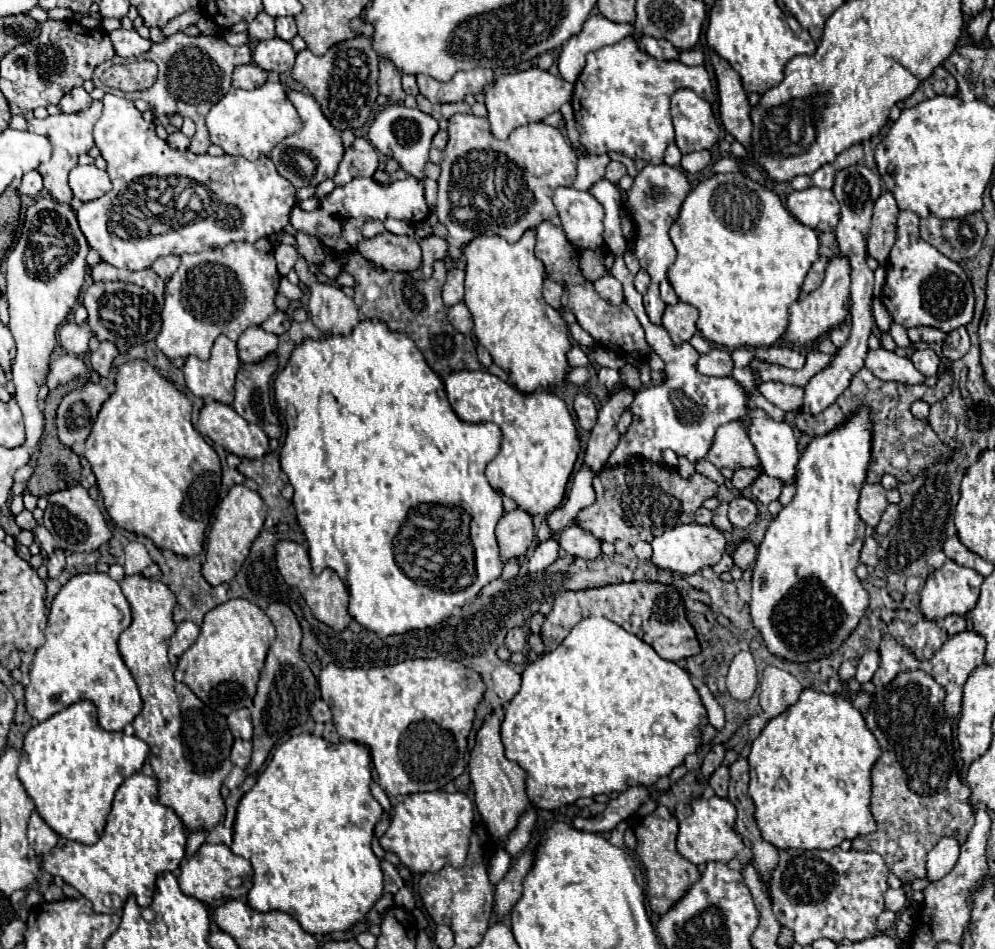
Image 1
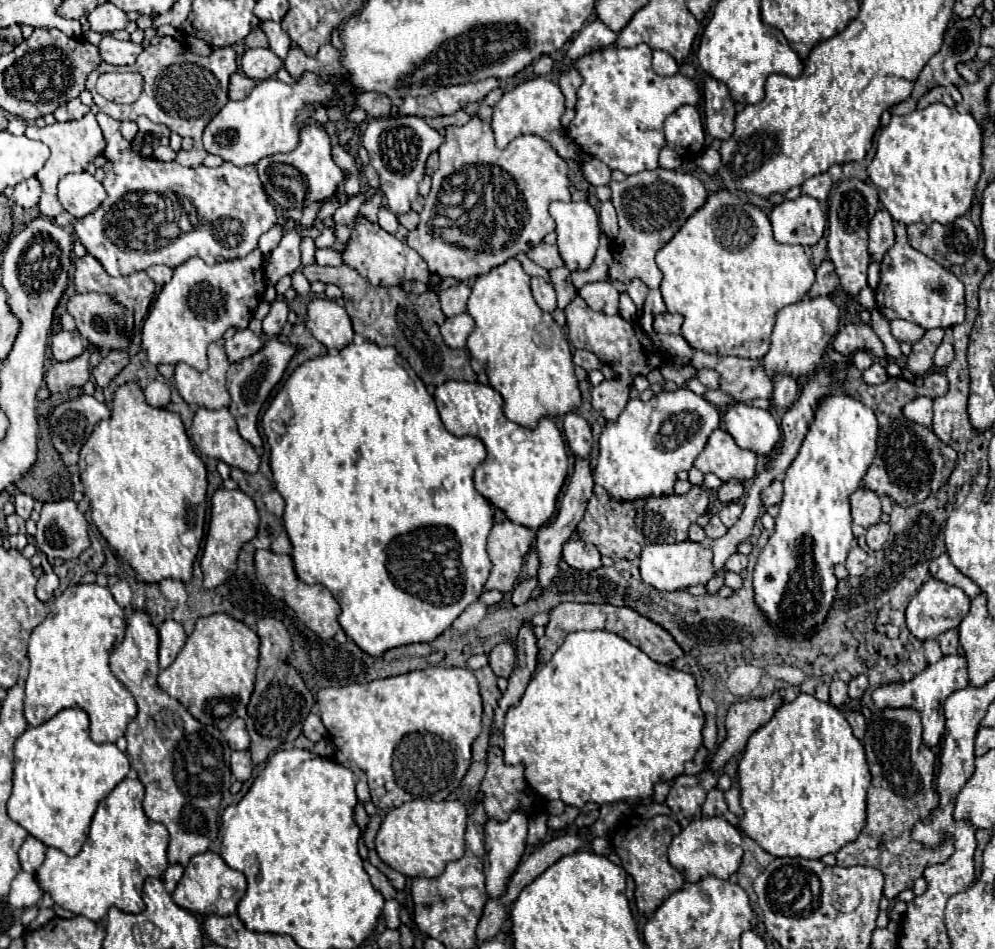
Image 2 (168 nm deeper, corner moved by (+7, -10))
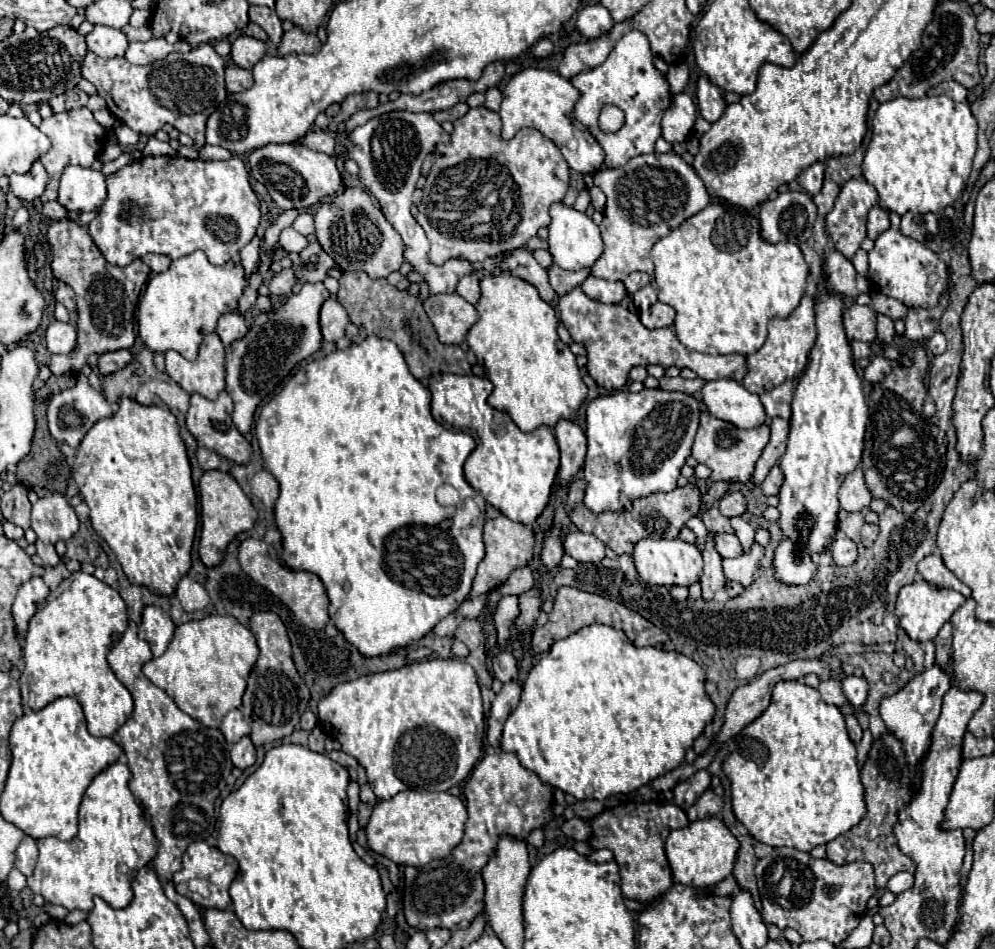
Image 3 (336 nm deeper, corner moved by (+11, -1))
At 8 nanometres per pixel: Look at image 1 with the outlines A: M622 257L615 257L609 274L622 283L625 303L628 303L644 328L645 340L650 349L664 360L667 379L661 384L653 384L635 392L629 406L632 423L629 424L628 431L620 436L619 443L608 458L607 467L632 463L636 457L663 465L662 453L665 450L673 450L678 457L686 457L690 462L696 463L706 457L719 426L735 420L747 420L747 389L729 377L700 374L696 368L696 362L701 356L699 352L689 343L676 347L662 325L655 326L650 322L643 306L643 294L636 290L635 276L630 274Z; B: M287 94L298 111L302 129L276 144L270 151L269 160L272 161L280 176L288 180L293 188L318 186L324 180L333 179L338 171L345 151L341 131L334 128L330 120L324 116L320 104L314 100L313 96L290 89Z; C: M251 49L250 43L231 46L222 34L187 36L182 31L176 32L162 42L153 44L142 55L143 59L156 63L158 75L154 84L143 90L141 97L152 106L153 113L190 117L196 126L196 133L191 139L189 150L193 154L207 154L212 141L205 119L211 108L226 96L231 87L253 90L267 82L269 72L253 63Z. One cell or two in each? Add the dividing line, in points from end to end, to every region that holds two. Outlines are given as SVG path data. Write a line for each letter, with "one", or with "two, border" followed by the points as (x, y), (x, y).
A: one
B: one
C: two, border (252, 63), (240, 64), (232, 72), (231, 86)

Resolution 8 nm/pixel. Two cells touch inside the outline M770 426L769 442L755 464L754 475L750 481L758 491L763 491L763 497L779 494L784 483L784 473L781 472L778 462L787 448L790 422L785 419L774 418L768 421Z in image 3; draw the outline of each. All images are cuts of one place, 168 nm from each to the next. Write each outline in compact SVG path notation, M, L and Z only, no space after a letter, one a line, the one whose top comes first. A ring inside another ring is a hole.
M774 418L768 421L770 426L769 442L763 449L763 453L755 464L754 475L750 481L751 487L755 485L758 488L769 471L781 459L787 448L787 439L789 436L790 422L785 419Z
M775 464L769 471L767 477L765 477L764 481L758 487L758 491L763 491L763 497L769 497L779 494L779 490L781 490L781 486L784 483L784 473L781 472L781 468L779 468L778 464Z

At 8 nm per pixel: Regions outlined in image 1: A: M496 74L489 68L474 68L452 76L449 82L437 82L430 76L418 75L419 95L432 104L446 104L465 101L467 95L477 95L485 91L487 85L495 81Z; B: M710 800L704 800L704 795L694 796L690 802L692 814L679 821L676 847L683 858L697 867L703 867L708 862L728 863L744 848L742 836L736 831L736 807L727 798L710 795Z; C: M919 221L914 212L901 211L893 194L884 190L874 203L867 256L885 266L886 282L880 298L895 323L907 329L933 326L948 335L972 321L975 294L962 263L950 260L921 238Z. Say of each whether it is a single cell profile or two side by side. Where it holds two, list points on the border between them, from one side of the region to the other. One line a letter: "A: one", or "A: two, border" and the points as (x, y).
A: one
B: one
C: two, border (901, 211), (896, 218), (896, 238), (889, 251), (885, 265)

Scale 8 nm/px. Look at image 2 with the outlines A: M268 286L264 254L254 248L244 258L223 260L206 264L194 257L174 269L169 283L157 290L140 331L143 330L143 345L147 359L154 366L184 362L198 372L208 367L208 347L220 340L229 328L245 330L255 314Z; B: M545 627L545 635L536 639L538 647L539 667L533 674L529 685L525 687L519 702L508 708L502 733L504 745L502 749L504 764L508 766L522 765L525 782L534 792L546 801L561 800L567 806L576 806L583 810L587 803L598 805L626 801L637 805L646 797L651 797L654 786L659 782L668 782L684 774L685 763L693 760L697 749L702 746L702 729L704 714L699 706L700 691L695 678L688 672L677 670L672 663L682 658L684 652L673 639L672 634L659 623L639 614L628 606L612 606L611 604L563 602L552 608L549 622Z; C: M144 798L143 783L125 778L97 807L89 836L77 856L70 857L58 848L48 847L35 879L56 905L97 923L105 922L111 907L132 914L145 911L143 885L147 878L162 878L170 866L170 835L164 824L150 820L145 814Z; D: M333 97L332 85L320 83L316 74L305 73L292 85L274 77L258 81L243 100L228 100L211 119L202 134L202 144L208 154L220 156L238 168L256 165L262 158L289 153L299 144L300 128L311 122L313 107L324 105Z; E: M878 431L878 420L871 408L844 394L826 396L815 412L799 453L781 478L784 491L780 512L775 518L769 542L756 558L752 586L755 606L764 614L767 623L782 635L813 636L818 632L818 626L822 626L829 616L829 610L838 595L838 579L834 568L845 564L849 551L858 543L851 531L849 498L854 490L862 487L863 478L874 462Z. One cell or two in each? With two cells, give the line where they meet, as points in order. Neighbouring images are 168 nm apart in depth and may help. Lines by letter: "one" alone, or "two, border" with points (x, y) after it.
A: one
B: two, border (539, 665), (552, 656), (571, 631), (597, 628), (612, 631), (656, 661), (671, 665)
C: one
D: one
E: one

